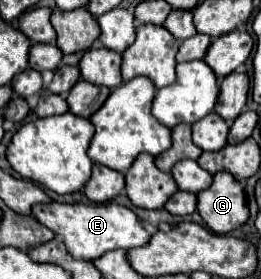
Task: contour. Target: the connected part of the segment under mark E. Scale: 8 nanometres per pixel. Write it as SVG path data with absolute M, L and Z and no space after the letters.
M39 203L31 209L33 217L51 229L55 235L63 237L63 243L67 245L67 251L75 259L93 261L101 257L105 251L111 249L131 249L131 247L143 247L149 241L149 233L139 225L139 217L117 203L103 203L103 205L83 205L83 203Z

